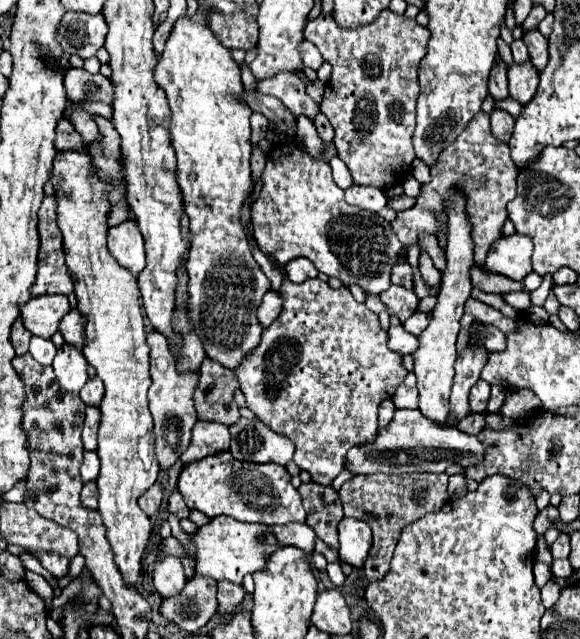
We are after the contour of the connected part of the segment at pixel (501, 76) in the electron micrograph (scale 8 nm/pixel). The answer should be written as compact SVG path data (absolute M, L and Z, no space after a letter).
M497 60L493 64L493 70L489 74L489 94L495 100L503 100L507 96L507 66L503 60Z

